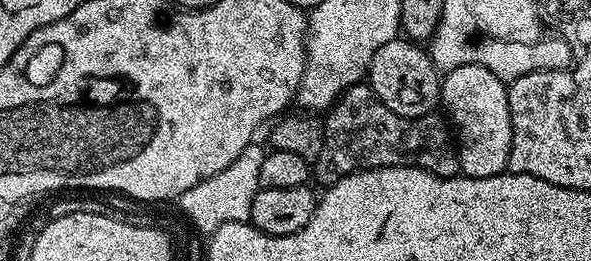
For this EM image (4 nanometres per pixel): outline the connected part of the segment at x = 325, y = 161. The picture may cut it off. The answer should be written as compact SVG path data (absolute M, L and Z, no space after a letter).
M365 81L356 83L355 86L348 88L342 94L341 98L339 98L338 101L330 107L328 113L325 115L324 148L320 148L320 156L312 164L312 178L315 183L317 181L319 182L319 187L325 188L327 186L331 186L332 184L336 184L344 176L348 176L349 174L356 174L359 170L379 170L380 168L388 168L389 166L415 166L416 168L420 168L421 170L432 172L433 174L440 176L441 178L459 177L460 160L458 159L456 138L452 133L451 127L448 125L447 119L443 117L441 113L435 112L432 114L425 114L424 116L420 116L419 118L405 118L404 116L400 116L396 112L392 112L392 108L385 106L385 104L381 102L379 98L368 96L367 90L368 86Z

